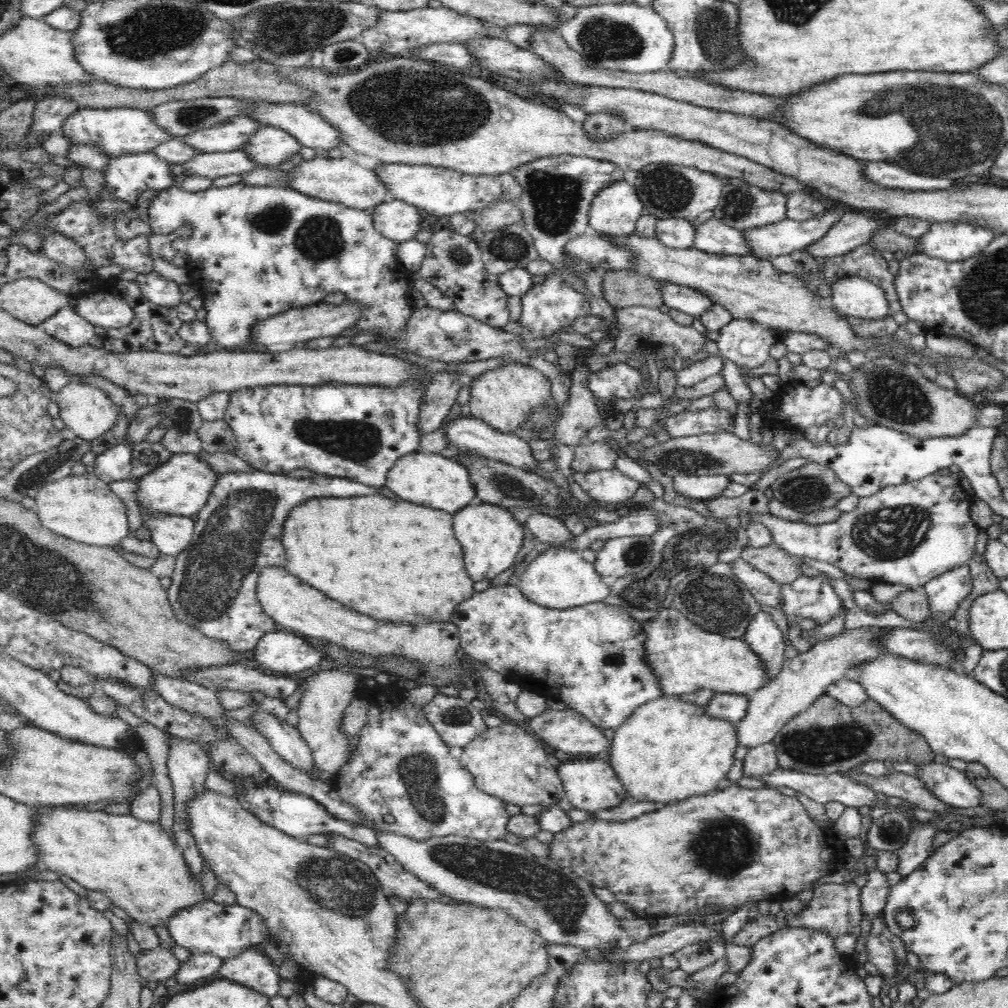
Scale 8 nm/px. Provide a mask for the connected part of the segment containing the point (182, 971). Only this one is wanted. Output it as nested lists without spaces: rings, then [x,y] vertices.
[[[191,954],[186,962],[181,964],[175,978],[180,984],[198,986],[203,980],[208,980],[212,974],[216,974],[222,966],[223,959],[214,954]]]

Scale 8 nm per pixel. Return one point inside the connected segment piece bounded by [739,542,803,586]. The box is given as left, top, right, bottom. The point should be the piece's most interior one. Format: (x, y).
(784, 568)

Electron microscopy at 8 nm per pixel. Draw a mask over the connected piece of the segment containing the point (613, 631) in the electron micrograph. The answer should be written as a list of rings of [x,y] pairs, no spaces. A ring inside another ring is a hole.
[[[505,584],[488,587],[458,603],[450,620],[458,627],[460,647],[473,660],[482,662],[526,690],[562,701],[568,709],[578,712],[600,729],[622,726],[640,706],[664,696],[659,677],[644,653],[644,625],[626,610],[605,601],[560,610],[540,606],[524,596],[517,585]],[[624,622],[634,630],[628,640],[620,640],[620,628],[626,626]]]

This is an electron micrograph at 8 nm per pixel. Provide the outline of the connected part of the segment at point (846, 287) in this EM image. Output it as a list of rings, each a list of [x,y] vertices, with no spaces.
[[[840,278],[831,288],[833,305],[841,315],[872,320],[892,314],[886,293],[866,278]]]

